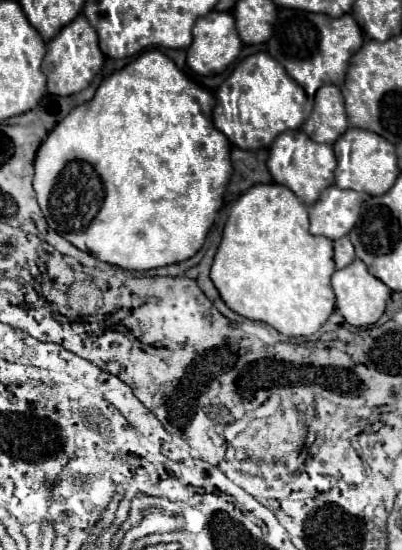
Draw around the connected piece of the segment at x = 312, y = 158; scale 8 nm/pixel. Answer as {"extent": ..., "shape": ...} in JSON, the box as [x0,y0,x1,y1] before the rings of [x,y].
{"extent":[267,131,337,205],"shape":[[[287,131],[281,133],[273,145],[271,145],[271,155],[267,159],[267,167],[275,179],[275,183],[289,187],[303,203],[311,205],[317,201],[319,193],[327,187],[333,185],[333,171],[335,171],[337,159],[333,153],[333,147],[327,143],[315,143],[311,141],[303,131]]]}

